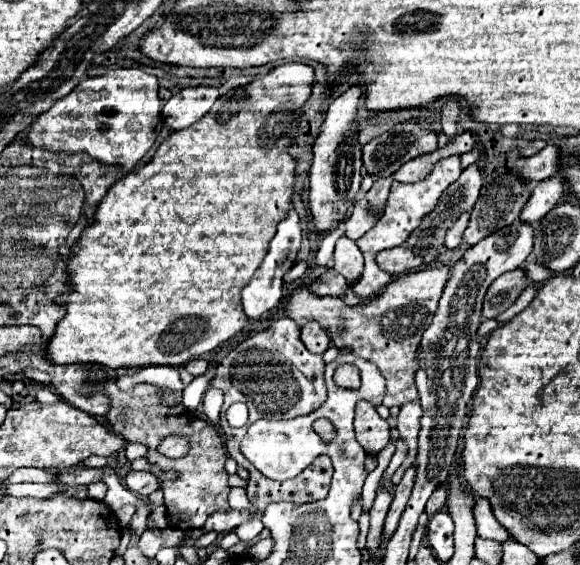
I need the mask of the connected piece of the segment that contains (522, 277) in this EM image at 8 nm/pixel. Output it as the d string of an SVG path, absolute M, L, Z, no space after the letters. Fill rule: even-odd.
M522 268L502 274L502 278L494 280L490 290L486 292L482 314L486 318L494 318L502 314L504 310L508 310L516 302L516 298L522 294L526 284L528 284L528 278Z

